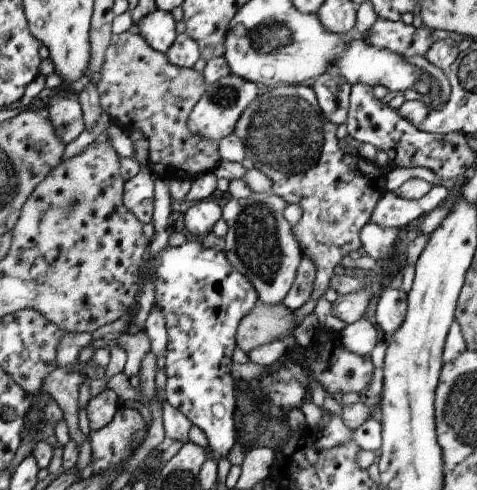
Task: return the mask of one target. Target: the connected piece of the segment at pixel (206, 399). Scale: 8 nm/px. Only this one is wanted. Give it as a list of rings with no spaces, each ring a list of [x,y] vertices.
[[[187,238],[185,244],[179,247],[167,246],[152,259],[145,258],[141,270],[141,282],[147,279],[154,282],[153,305],[162,310],[166,326],[164,400],[203,432],[210,459],[216,464],[221,458],[227,458],[231,446],[236,442],[235,381],[229,375],[228,366],[232,362],[231,352],[235,346],[234,334],[238,322],[254,307],[258,300],[256,292],[243,275],[231,268],[223,251],[217,251],[216,248],[205,249],[201,246],[201,242],[196,242],[194,238]]]

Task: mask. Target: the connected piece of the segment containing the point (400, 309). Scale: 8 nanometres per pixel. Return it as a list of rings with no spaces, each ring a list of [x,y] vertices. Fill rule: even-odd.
[[[383,288],[375,304],[375,322],[385,337],[393,334],[403,322],[406,313],[406,293],[400,289]]]

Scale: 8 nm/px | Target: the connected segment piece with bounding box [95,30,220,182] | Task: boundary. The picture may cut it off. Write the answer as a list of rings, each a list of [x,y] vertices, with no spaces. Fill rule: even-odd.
[[[134,30],[111,35],[102,63],[97,70],[101,79],[95,83],[99,104],[104,117],[122,129],[134,129],[147,139],[147,168],[157,177],[167,180],[179,179],[190,182],[204,172],[211,171],[219,161],[216,142],[208,141],[189,132],[186,118],[205,90],[201,72],[172,65],[164,53],[151,48]]]

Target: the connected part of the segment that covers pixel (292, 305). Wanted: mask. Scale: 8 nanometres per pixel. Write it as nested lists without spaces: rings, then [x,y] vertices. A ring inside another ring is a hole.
[[[301,257],[292,285],[287,294],[281,299],[281,304],[290,311],[299,308],[308,298],[312,297],[312,284],[315,276],[314,264],[305,257]]]

